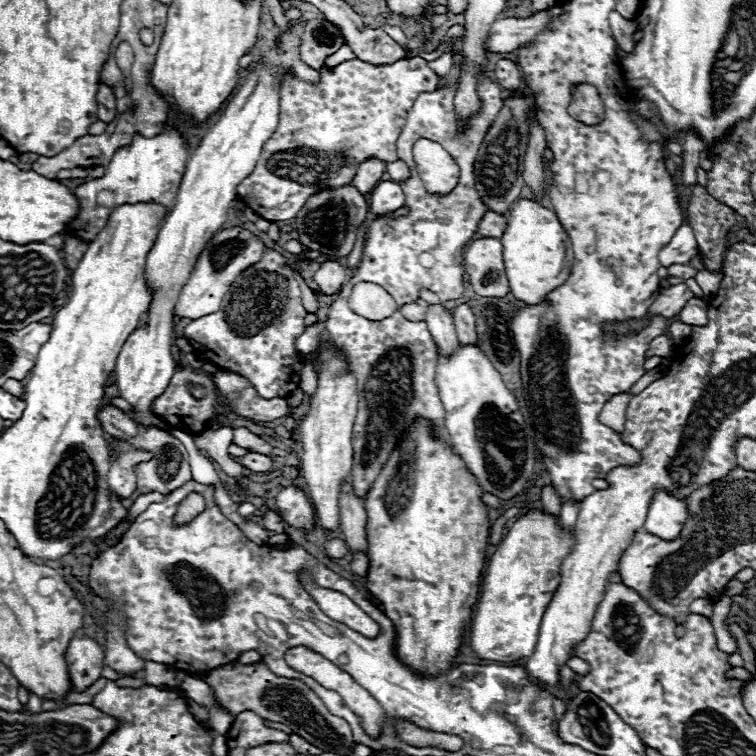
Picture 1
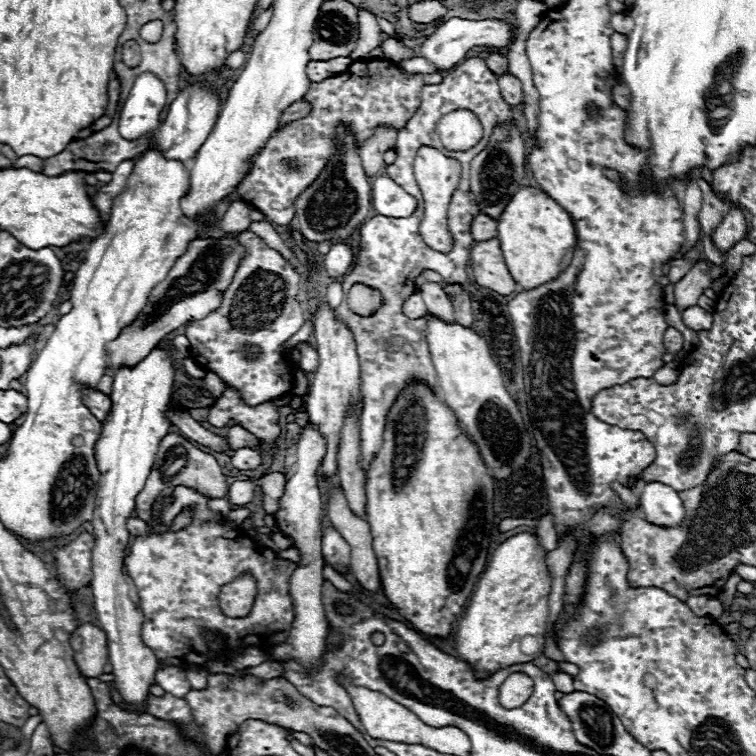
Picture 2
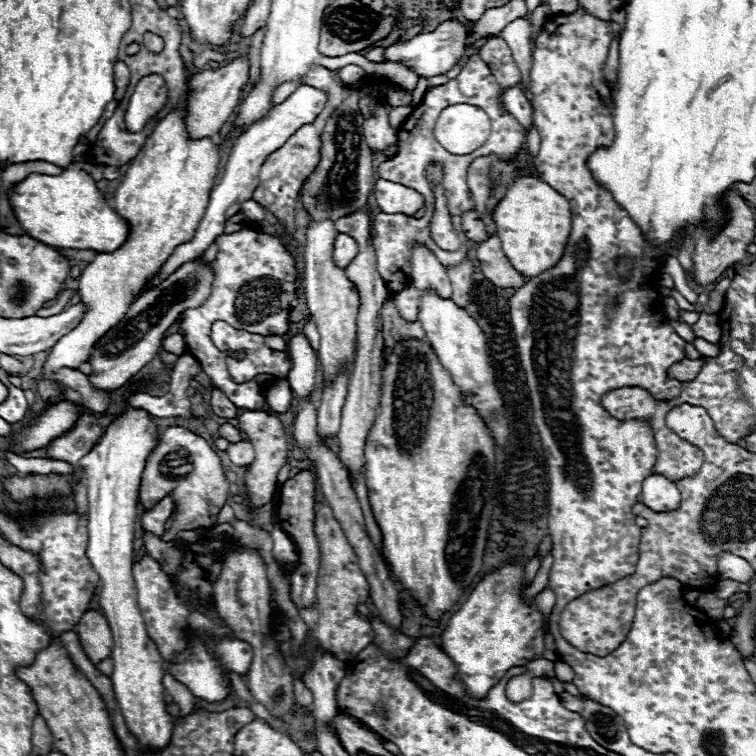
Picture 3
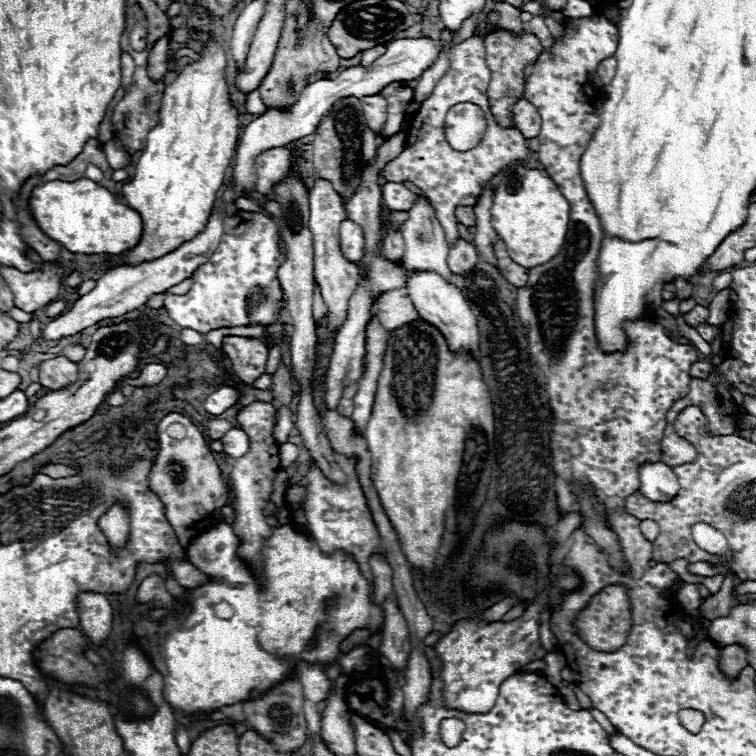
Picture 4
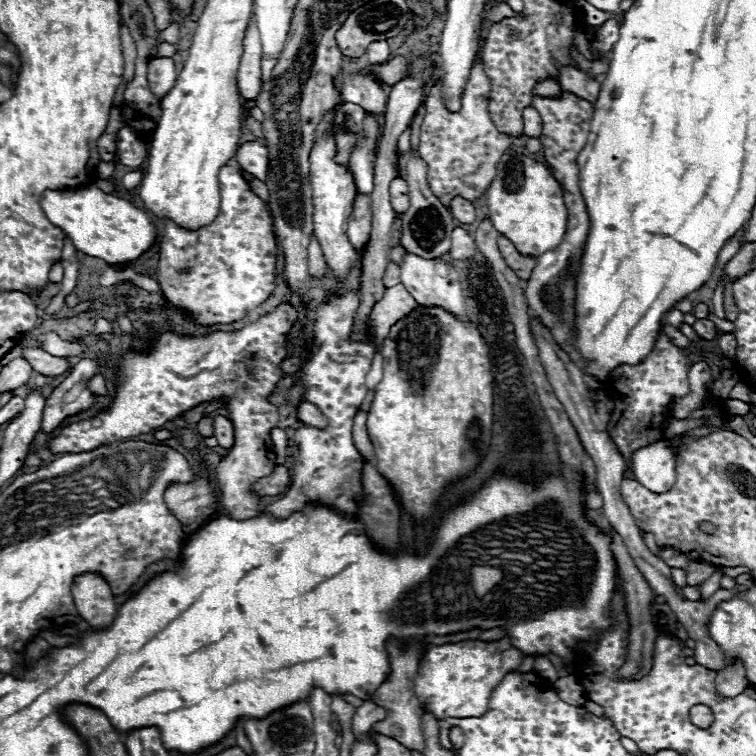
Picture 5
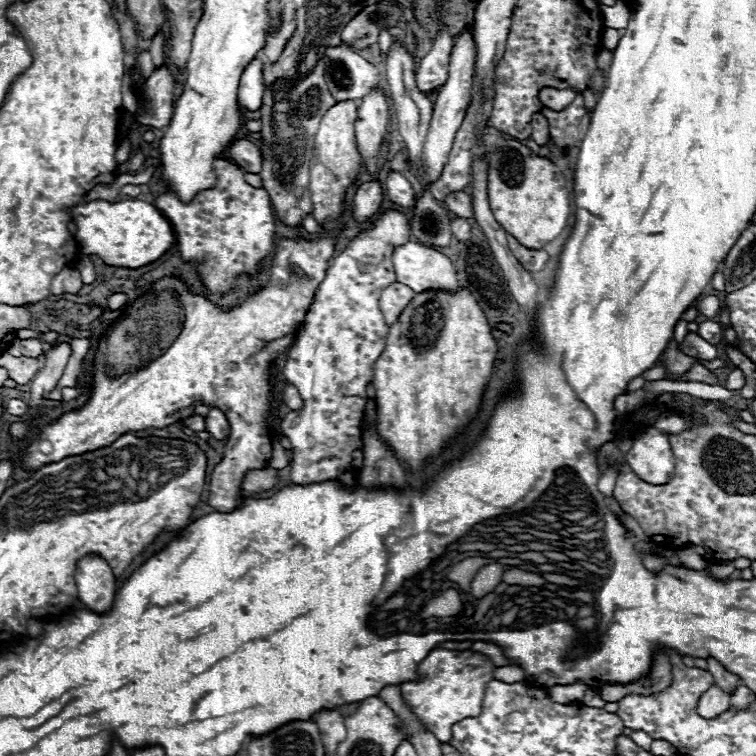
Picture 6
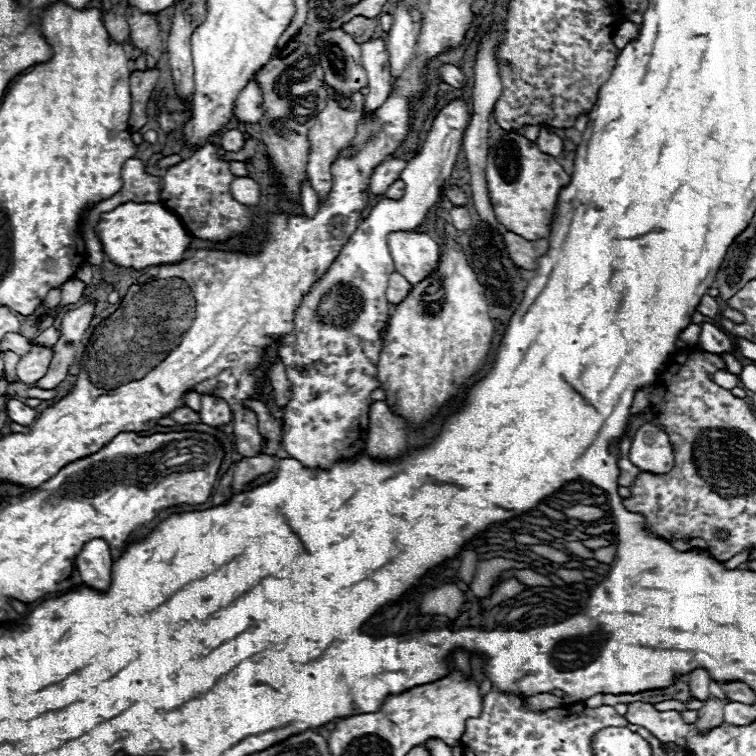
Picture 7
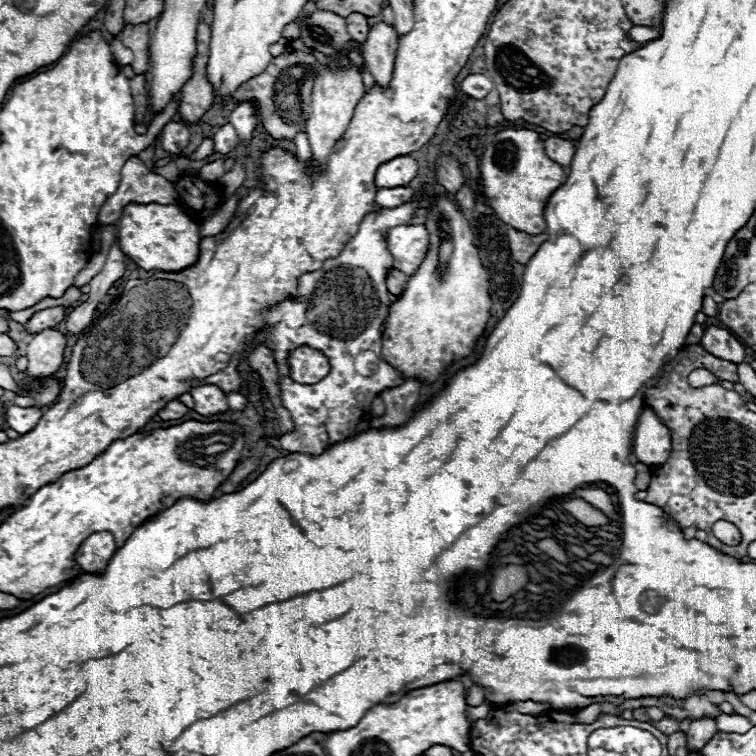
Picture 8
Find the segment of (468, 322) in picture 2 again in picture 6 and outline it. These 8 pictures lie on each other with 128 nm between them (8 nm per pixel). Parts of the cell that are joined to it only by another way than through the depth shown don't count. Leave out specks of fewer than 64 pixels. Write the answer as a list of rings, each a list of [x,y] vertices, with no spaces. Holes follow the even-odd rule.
[[[454,216],[454,220],[452,220],[452,234],[454,234],[458,240],[468,242],[468,240],[470,240],[470,224],[468,224],[468,220]]]

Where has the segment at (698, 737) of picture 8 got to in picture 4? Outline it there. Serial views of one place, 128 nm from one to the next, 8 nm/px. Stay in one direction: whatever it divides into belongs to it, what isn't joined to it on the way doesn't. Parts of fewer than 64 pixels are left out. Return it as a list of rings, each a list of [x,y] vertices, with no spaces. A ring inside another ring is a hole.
[[[732,644],[732,646],[726,646],[722,648],[722,658],[720,658],[720,670],[724,670],[724,674],[728,678],[738,678],[740,670],[746,668],[748,662],[746,662],[746,650],[738,644]],[[686,708],[680,712],[680,722],[684,724],[686,730],[692,730],[696,734],[696,730],[702,728],[702,724],[706,722],[706,716],[700,712],[700,710],[692,710],[692,708]]]

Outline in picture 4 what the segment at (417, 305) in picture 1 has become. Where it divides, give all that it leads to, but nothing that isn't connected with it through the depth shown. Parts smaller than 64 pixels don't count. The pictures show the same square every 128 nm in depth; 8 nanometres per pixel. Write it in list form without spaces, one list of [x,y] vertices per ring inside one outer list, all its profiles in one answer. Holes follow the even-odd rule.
[[[394,288],[394,290],[388,290],[384,296],[380,296],[376,302],[374,314],[378,322],[384,326],[384,330],[388,332],[418,318],[418,312],[410,302],[406,288]]]

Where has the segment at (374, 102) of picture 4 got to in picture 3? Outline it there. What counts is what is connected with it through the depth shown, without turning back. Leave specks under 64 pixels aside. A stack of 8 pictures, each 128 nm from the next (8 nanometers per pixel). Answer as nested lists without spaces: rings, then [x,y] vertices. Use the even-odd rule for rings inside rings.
[[[376,106],[374,112],[364,122],[366,144],[372,152],[382,152],[390,144],[396,144],[396,130],[388,122],[388,108]]]

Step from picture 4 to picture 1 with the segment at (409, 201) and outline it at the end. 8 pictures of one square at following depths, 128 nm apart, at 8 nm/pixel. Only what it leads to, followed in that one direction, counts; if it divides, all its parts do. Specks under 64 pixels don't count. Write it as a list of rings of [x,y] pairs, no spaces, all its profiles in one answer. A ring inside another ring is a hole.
[[[386,180],[386,182],[380,182],[374,186],[374,190],[370,192],[368,196],[368,206],[370,206],[370,212],[376,214],[376,216],[384,216],[386,212],[394,212],[402,206],[406,206],[406,200],[404,200],[404,192],[402,188],[392,182],[392,180]]]

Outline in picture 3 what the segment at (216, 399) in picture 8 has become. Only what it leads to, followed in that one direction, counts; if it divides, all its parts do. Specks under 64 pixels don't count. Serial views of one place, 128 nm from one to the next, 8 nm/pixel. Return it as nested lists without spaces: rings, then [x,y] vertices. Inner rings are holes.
[[[240,440],[240,442],[230,442],[228,444],[228,458],[230,462],[234,462],[236,466],[246,466],[254,460],[254,448],[248,440]]]

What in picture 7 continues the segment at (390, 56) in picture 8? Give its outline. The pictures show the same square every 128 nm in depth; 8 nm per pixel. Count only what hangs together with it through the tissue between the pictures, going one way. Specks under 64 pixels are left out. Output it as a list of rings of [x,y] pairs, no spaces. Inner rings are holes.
[[[370,38],[360,46],[362,46],[362,66],[368,74],[368,88],[370,88],[364,110],[372,114],[376,108],[380,108],[386,102],[392,88],[388,48],[384,38]]]

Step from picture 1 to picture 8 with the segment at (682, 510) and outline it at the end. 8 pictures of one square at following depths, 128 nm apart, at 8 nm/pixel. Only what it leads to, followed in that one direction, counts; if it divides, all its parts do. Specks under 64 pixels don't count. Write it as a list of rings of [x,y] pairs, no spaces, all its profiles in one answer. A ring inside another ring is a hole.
[[[644,408],[638,416],[634,430],[634,456],[646,466],[660,466],[668,460],[670,448],[670,430],[660,422],[660,418],[650,408]]]

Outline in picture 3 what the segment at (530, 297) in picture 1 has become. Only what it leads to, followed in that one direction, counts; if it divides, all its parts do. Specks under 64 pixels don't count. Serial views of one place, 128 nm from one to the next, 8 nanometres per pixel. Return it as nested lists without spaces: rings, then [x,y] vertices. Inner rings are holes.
[[[518,176],[516,182],[508,186],[500,206],[496,206],[492,212],[492,220],[496,224],[496,236],[502,240],[502,250],[510,264],[526,278],[532,278],[552,268],[562,258],[570,236],[572,214],[568,200],[552,190],[552,186],[536,176]]]

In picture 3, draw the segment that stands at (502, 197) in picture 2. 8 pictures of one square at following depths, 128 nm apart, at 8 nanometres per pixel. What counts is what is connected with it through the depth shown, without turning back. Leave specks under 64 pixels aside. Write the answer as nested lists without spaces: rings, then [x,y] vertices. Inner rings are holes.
[[[484,156],[476,158],[468,168],[468,188],[474,198],[474,210],[488,228],[494,228],[492,210],[506,194],[506,186],[518,176],[514,164],[516,160]]]

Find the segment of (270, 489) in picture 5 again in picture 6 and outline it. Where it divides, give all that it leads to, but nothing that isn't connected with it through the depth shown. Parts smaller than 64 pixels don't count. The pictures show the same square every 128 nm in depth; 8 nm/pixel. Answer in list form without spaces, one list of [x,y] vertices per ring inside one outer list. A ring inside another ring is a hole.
[[[266,466],[260,470],[248,470],[242,482],[242,494],[244,496],[254,496],[256,492],[268,490],[278,482],[278,470]]]

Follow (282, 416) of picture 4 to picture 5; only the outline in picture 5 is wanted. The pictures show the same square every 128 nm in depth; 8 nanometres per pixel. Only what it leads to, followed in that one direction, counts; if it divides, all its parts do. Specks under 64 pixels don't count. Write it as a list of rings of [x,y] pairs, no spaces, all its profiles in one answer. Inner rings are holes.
[[[274,428],[272,430],[272,442],[276,446],[276,462],[284,464],[286,460],[286,449],[288,446],[288,436],[282,428]]]

